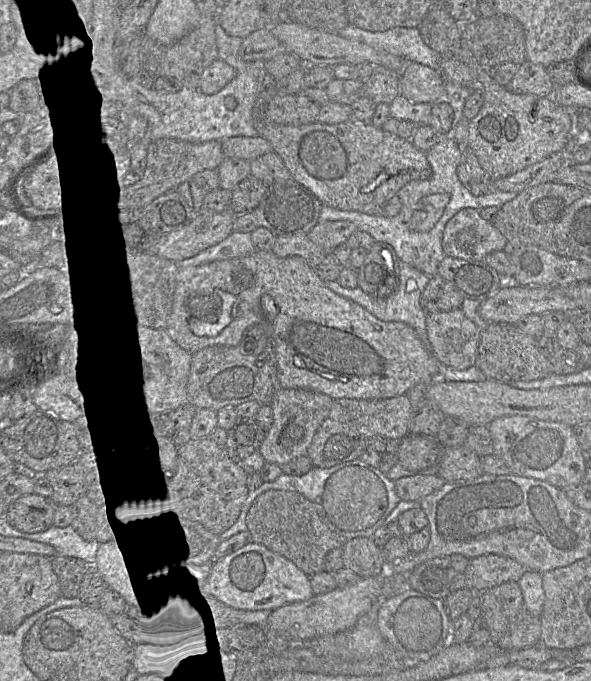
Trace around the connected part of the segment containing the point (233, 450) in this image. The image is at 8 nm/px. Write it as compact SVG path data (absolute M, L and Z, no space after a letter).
M238 417L227 431L224 448L231 460L240 463L245 457L259 450L265 436L266 432L255 417Z

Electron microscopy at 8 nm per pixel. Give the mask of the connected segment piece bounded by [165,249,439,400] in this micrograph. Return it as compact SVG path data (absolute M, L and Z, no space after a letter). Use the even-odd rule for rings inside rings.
M256 249L242 257L179 268L165 330L181 348L193 354L208 346L238 346L245 330L254 324L260 324L271 336L283 389L309 390L333 400L372 400L401 396L419 383L438 379L439 361L411 326L382 321L360 304L335 293L302 257L278 257L271 250Z

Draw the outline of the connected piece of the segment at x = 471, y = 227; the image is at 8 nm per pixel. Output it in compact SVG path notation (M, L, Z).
M465 208L446 223L442 237L442 249L446 256L484 261L486 256L492 252L507 251L508 242L492 223L480 216L478 210Z

